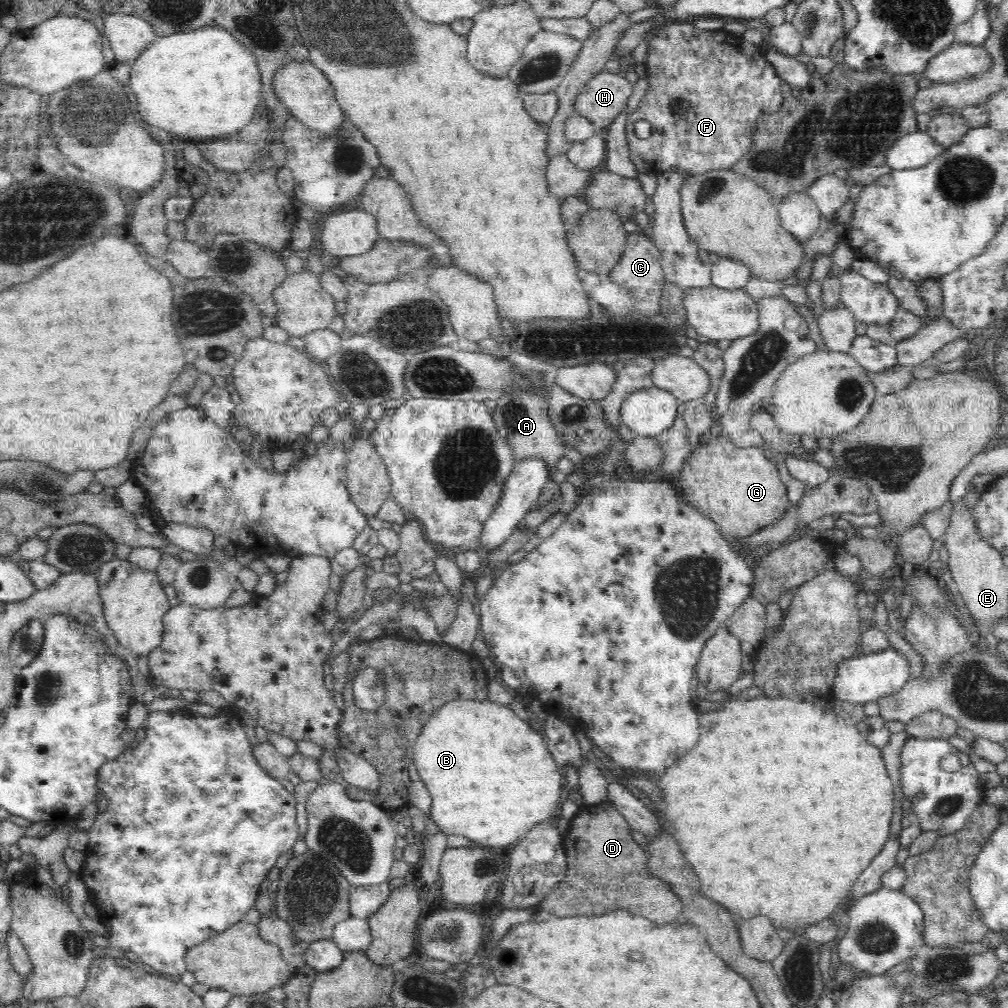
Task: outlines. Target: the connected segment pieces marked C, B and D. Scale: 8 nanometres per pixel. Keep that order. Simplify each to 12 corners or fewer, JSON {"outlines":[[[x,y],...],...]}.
{"outlines":[[[649,232],[629,233],[608,280],[629,291],[662,288]],[[452,700],[412,748],[439,832],[507,851],[565,777],[509,705]],[[582,805],[566,876],[533,922],[630,904],[656,924],[683,902],[654,877],[624,815]]]}

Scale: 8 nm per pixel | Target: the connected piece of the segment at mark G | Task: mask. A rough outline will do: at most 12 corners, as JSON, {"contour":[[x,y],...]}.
{"contour":[[722,433],[694,448],[677,490],[727,538],[792,506],[763,445]]}

